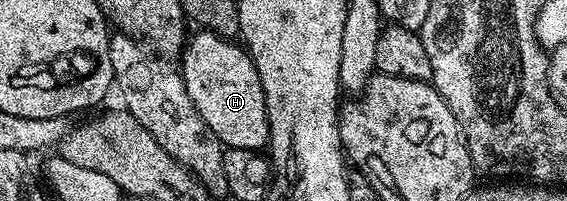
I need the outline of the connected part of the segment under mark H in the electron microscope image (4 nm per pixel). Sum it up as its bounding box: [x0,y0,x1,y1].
[178,30,270,151]

